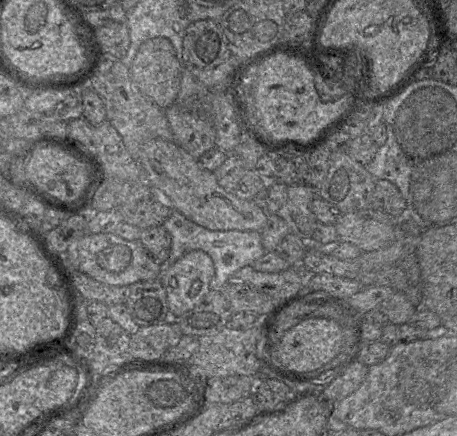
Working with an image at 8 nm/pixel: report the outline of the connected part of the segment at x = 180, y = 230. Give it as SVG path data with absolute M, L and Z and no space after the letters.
M171 209L168 218L162 224L171 236L171 249L167 264L172 264L184 254L193 250L206 252L213 260L215 275L212 280L212 289L222 289L229 279L241 268L251 266L254 261L265 253L260 231L211 231L187 219L177 210Z

